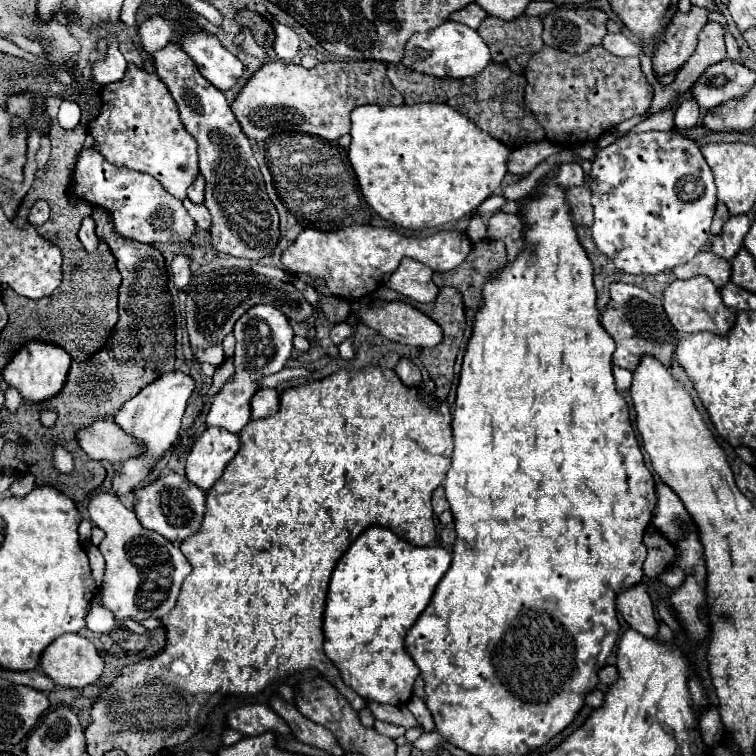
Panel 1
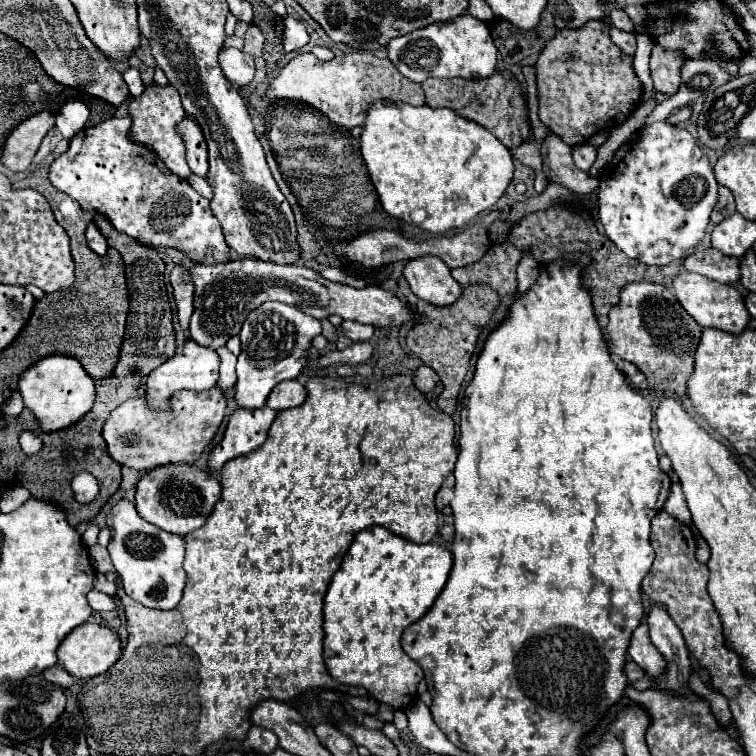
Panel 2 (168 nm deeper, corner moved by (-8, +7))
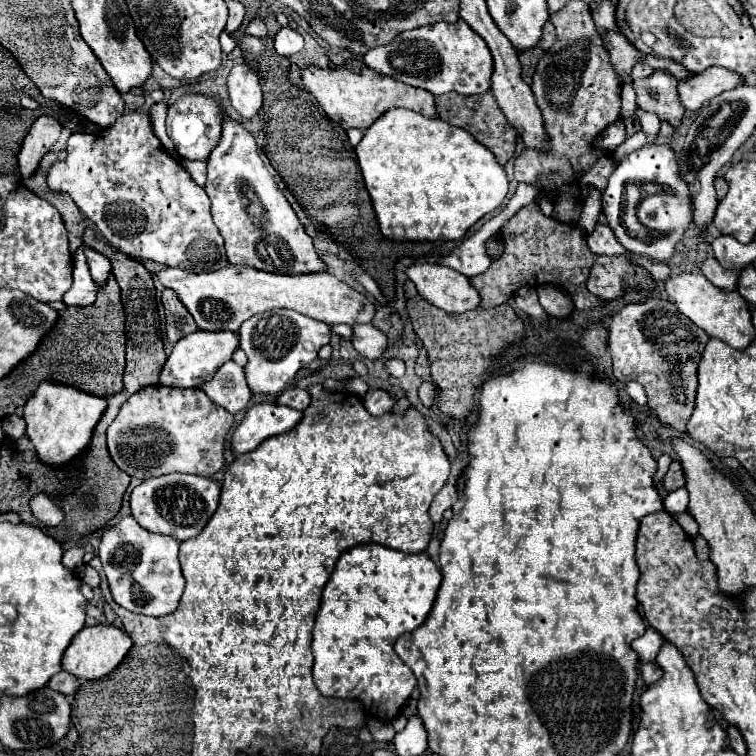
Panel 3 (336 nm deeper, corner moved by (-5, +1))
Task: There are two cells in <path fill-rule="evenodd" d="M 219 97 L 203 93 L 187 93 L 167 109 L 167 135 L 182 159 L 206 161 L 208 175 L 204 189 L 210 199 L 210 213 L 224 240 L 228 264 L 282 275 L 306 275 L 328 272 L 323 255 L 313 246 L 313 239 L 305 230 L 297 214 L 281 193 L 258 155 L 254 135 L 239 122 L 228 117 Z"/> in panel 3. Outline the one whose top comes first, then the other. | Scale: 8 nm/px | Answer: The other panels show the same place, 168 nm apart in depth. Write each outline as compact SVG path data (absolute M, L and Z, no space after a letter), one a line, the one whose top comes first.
M187 93L167 109L167 135L173 141L175 150L182 159L206 161L221 140L223 122L228 117L219 97L203 93Z
M225 117L221 140L208 157L207 169L204 189L210 199L211 216L224 240L228 264L290 276L328 272L323 255L315 251L312 237L308 235L305 226L259 157L254 135L246 131L239 122Z

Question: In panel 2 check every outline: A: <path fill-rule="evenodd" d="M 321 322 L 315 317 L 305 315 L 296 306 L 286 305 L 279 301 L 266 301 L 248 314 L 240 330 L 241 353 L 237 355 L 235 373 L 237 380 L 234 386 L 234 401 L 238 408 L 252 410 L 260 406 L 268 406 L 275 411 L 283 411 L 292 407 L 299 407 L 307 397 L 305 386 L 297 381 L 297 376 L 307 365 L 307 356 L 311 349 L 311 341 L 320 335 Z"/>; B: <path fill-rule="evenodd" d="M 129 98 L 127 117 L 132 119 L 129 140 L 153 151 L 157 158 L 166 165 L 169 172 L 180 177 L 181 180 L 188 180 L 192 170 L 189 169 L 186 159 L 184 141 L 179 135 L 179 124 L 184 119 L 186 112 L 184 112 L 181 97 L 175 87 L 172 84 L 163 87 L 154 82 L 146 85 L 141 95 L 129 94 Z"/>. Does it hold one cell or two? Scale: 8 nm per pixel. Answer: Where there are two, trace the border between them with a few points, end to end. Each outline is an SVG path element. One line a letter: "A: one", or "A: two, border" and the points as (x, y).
A: two, border (295, 380), (287, 379), (279, 382), (267, 394), (265, 405)
B: one

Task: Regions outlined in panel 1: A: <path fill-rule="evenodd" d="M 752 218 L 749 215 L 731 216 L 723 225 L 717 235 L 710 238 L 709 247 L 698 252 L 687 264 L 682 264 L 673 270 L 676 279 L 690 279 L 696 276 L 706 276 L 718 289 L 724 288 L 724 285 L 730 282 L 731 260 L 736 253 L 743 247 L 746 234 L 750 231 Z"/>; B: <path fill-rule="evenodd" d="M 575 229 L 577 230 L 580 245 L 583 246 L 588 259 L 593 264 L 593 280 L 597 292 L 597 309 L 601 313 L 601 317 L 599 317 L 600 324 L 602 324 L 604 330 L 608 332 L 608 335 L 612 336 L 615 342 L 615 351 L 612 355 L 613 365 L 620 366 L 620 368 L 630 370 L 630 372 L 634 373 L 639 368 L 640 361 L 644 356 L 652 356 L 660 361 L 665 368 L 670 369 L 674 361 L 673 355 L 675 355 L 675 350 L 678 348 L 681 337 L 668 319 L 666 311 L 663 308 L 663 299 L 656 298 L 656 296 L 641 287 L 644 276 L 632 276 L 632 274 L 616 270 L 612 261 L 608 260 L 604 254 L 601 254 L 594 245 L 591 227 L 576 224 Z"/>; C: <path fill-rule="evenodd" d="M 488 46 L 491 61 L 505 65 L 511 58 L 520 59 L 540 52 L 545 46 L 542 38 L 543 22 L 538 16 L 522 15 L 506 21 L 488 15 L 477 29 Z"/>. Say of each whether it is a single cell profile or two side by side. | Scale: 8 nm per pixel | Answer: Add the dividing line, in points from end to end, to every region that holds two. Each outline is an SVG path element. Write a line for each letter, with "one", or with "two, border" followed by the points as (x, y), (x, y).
A: two, border (709, 246), (716, 254), (730, 261)
B: two, border (640, 286), (630, 282), (615, 281), (608, 289), (610, 298), (607, 306), (600, 312)
C: one

